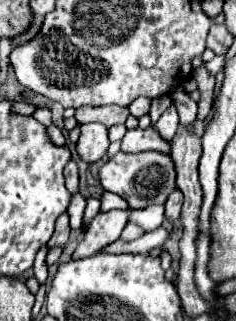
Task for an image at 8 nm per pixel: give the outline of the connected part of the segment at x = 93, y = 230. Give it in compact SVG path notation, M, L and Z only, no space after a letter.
M111 210L105 214L97 214L85 230L85 238L75 248L73 258L93 256L111 242L115 242L127 224L127 218L129 218L127 210Z

